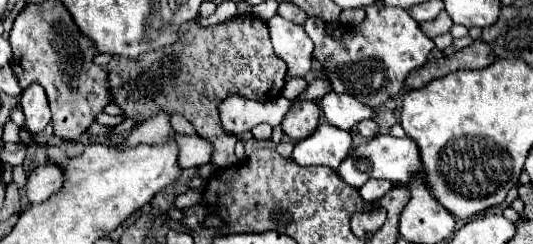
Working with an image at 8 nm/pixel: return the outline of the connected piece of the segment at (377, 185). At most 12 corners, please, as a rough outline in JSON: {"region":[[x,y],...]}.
{"region":[[369,180],[359,188],[365,204],[377,202],[391,182]]}

